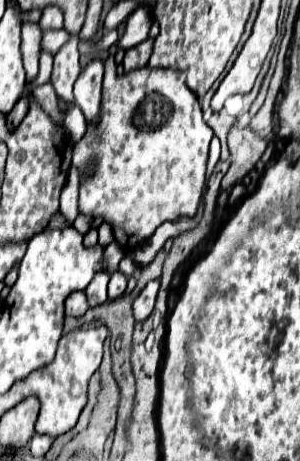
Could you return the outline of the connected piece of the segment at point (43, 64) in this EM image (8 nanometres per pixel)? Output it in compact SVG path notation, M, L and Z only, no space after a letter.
M42 51L40 55L40 73L38 73L38 77L34 79L34 83L30 85L30 87L26 87L28 91L32 91L34 87L38 87L38 85L44 85L48 79L50 79L50 75L52 75L53 70L53 55L47 52Z

